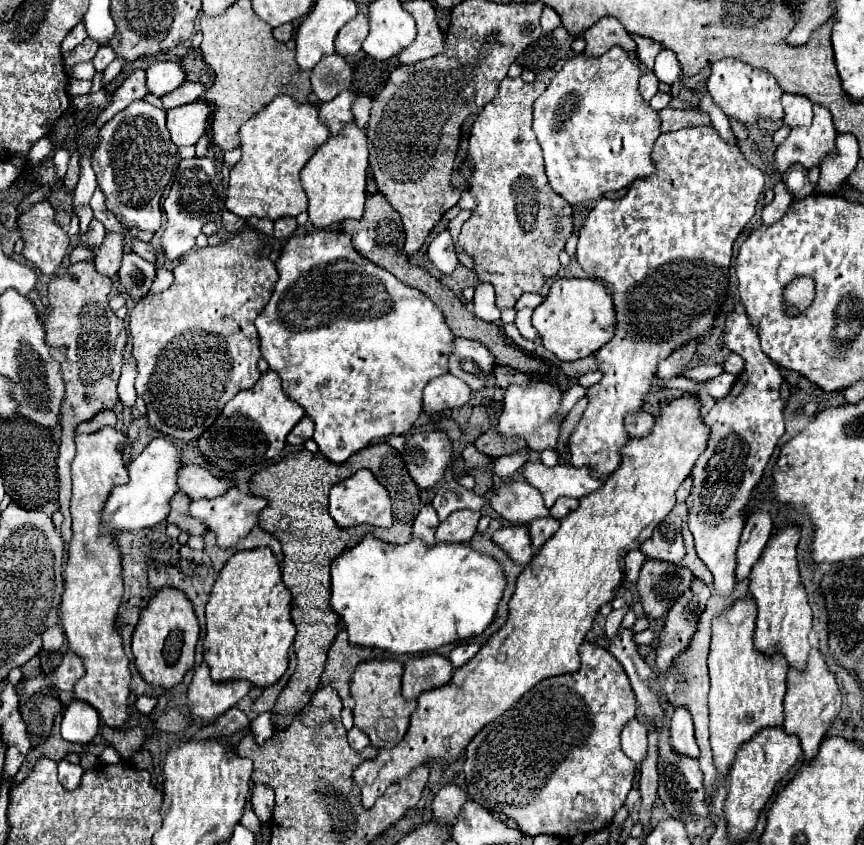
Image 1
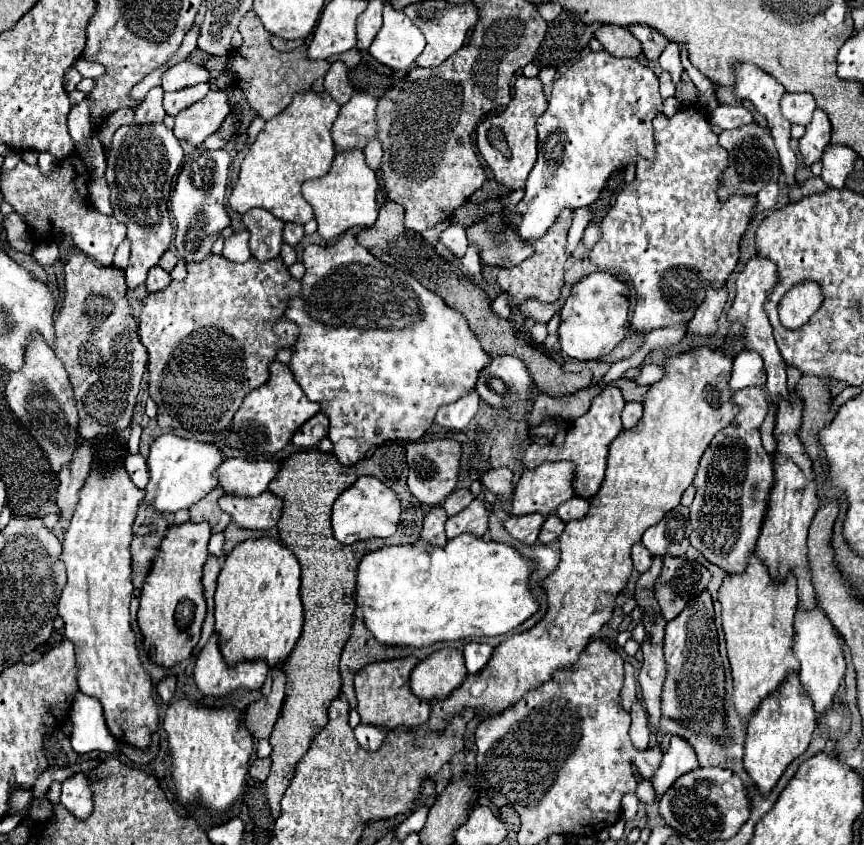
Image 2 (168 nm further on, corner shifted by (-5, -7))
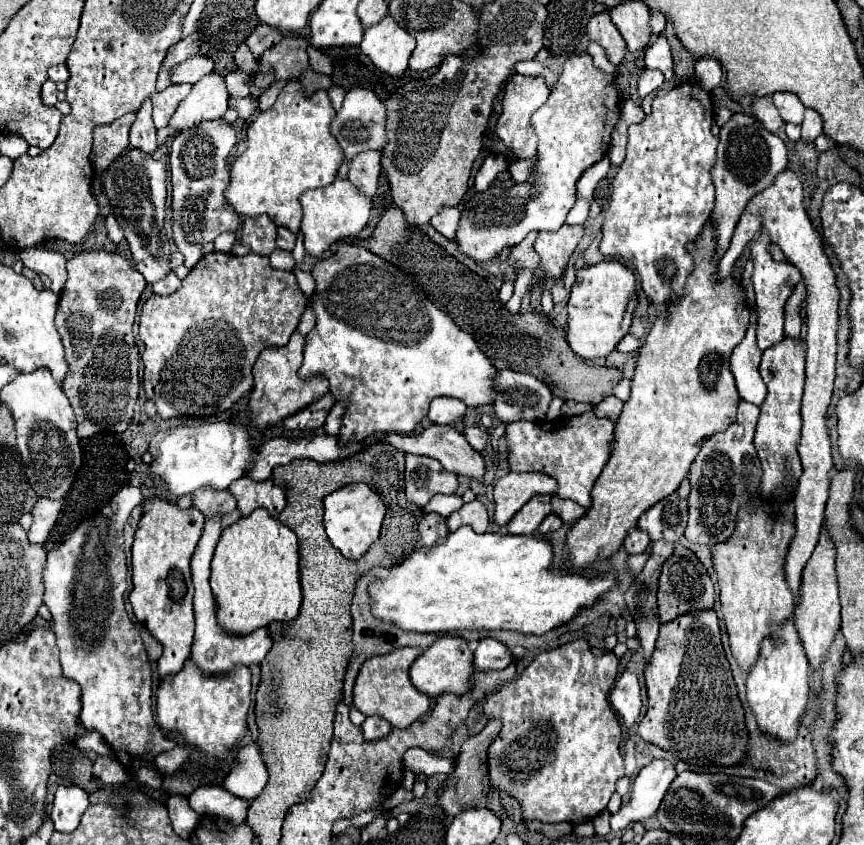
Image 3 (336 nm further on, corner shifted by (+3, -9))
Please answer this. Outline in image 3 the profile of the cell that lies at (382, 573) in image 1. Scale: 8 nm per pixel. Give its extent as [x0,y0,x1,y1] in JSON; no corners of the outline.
[369,527,615,635]

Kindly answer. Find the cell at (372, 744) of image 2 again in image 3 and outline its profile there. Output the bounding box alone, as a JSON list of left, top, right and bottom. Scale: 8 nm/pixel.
[361,715,391,741]

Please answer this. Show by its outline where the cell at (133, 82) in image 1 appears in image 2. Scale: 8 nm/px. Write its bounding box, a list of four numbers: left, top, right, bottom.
[135,87,165,125]

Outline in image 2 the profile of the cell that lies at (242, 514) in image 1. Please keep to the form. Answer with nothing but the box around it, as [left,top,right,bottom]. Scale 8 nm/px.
[219,491,283,531]

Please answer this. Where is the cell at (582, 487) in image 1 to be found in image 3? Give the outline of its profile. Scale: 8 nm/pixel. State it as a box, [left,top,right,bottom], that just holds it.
[495,473,557,525]

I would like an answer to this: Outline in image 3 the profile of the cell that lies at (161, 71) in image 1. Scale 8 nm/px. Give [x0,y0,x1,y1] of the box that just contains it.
[169,55,213,83]

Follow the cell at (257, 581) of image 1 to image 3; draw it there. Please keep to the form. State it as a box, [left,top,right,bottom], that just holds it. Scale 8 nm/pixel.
[211,509,301,637]

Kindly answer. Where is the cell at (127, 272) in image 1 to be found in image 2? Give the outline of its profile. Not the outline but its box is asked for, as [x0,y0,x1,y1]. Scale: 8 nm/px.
[147,265,171,293]

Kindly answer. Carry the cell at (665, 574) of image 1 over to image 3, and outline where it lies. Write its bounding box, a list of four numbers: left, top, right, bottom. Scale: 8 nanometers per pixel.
[657,545,713,623]

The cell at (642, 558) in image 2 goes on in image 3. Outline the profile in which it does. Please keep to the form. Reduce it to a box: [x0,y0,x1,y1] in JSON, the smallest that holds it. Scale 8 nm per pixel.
[623,529,649,555]

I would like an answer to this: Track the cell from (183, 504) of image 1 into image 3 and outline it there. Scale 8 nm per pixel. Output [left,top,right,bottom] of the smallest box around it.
[193,489,237,519]

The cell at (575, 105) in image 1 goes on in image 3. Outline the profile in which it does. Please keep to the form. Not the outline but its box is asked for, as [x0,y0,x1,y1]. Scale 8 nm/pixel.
[457,53,621,261]

